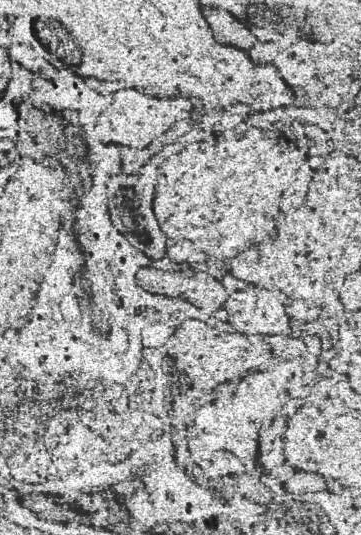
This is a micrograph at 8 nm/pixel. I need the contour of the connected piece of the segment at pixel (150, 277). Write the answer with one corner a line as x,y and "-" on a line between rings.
141,267
137,273
137,283
149,293
191,301
205,313
213,313
215,309
223,307
227,299
227,291
223,289
221,281
217,281
209,273
201,273
189,267
175,271

